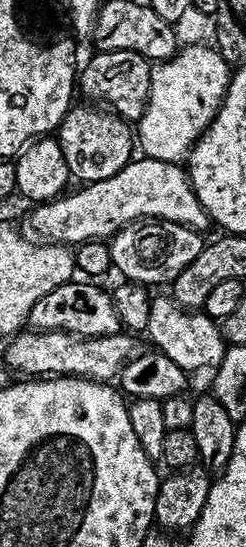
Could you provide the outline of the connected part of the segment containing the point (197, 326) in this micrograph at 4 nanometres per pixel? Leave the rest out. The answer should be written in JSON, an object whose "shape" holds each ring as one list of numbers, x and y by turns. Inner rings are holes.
{"shape":[[155,295,150,302,146,332,154,343,151,345,168,358,172,358,172,362,176,362,176,366,184,370,213,369,224,358,228,347,219,321,215,317,207,316,205,311,185,308,169,295,166,296]]}

